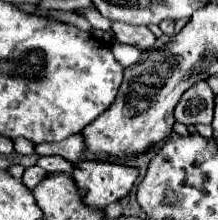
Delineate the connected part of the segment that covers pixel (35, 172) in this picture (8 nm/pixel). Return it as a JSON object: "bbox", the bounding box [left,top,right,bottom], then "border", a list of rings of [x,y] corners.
{"bbox":[22,166,46,188],"border":[[[32,166],[32,168],[26,168],[24,170],[24,176],[22,176],[22,184],[26,184],[26,188],[34,188],[38,182],[42,182],[46,178],[46,172],[42,172],[42,168],[38,166]]]}

